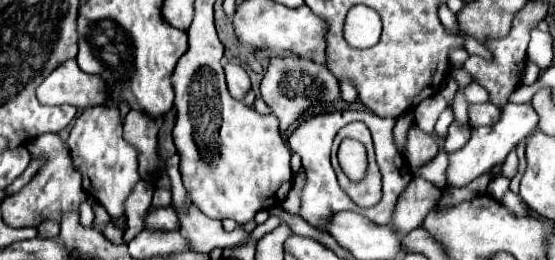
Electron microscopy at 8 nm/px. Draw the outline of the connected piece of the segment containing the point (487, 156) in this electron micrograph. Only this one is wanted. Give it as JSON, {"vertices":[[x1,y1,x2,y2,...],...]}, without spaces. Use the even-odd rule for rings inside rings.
{"vertices":[[505,104,503,106,503,116,495,126,483,126,483,128,473,128,471,140,457,152,447,152,449,166,445,170,447,186,449,188,463,188,477,176,489,172,495,164,503,162,505,156,521,142,527,138,531,132,535,132,537,126,537,112,529,104]]}

